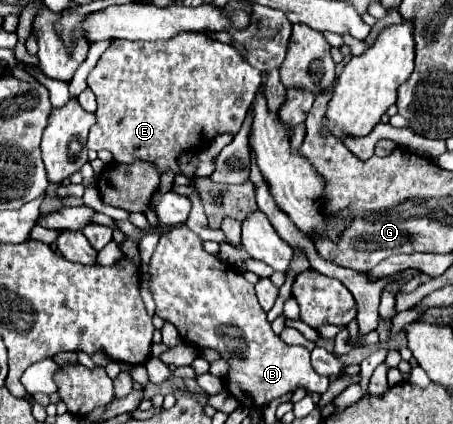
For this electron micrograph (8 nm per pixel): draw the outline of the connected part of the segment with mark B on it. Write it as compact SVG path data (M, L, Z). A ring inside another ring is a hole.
M187 226L173 228L161 234L161 240L151 258L151 292L157 304L155 314L163 320L169 320L177 326L181 338L197 348L213 348L217 350L229 364L229 374L225 376L227 390L239 400L245 408L263 408L275 398L281 398L298 388L307 388L309 392L327 392L329 378L319 376L311 368L309 350L303 346L289 346L277 334L273 334L271 324L267 320L267 312L259 306L253 284L249 284L243 274L229 268L229 264L219 258L207 254L203 250L201 238L191 232Z

